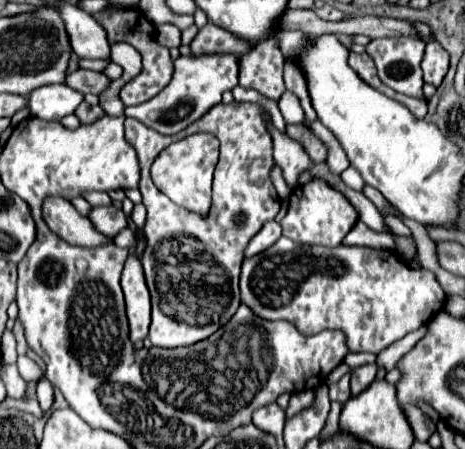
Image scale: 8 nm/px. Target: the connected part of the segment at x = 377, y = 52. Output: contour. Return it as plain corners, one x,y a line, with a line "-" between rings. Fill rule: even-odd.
391,36
391,38
375,38
367,44
367,54
373,58
379,78
393,90
403,92
413,98
423,98
423,74
421,74
421,58
423,58
425,42
413,36

